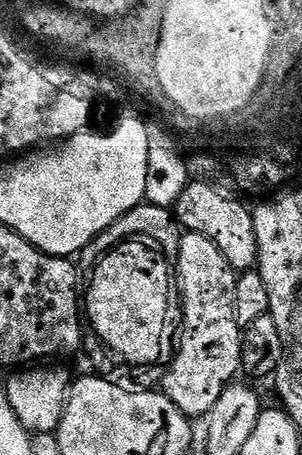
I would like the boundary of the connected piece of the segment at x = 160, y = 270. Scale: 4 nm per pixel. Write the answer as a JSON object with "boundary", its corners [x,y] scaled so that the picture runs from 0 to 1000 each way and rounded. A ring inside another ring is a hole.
{"boundary":[[[414,527],[387,534],[377,543],[325,580],[308,607],[305,620],[291,633],[285,633],[285,703],[298,714],[301,727],[315,730],[318,738],[344,754],[348,765],[361,776],[401,782],[424,800],[503,800],[526,791],[536,778],[536,756],[543,752],[543,738],[550,734],[550,721],[556,716],[556,699],[563,695],[563,677],[570,673],[570,651],[576,659],[576,626],[586,622],[589,609],[576,587],[576,565],[563,558],[536,554],[530,545],[497,554],[483,549],[477,541],[464,536],[437,536],[430,530]]]}

